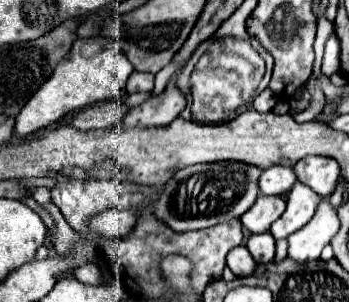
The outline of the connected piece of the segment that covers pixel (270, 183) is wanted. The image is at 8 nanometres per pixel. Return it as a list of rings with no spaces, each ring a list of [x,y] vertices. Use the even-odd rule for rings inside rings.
[[[272,166],[262,172],[258,186],[260,186],[262,194],[278,194],[280,196],[280,194],[290,192],[294,182],[296,182],[296,174],[292,172],[292,168]]]

